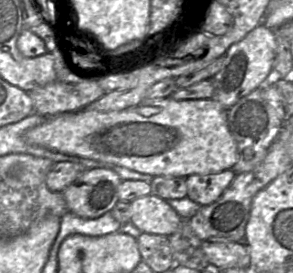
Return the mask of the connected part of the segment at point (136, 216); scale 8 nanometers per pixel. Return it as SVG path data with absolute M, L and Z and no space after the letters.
M153 194L130 202L130 222L142 233L170 236L177 231L181 221L167 200Z

